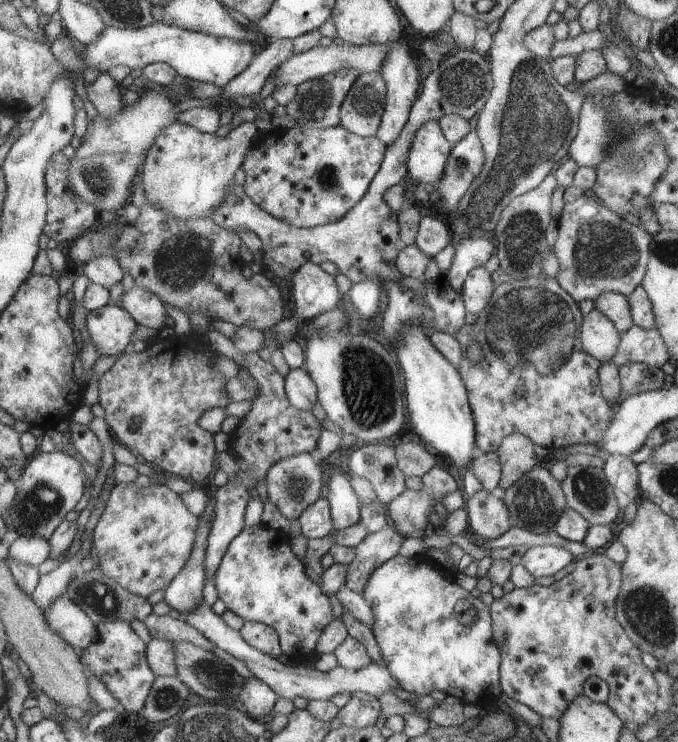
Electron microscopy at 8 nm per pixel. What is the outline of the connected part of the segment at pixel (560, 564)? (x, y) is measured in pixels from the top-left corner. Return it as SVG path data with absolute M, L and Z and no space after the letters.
M535 545L526 548L519 564L535 579L543 576L551 577L572 561L575 561L574 556L564 548L553 545Z

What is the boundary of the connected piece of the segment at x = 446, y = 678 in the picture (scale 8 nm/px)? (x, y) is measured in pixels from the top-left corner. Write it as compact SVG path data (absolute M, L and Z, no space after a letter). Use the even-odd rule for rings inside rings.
M395 555L372 571L365 580L361 596L373 612L370 629L384 665L403 690L417 697L428 695L433 690L441 690L446 695L458 698L463 704L477 704L487 696L493 701L499 697L502 692L499 686L501 656L497 644L493 642L490 608L477 597L474 598L469 592L459 588L456 582L449 582L445 569L437 569L422 557L403 558ZM459 600L468 602L471 610L475 611L477 620L472 624L463 625L456 620L459 612L455 612L455 608Z

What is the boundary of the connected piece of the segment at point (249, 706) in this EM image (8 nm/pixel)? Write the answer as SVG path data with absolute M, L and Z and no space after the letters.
M251 676L244 680L238 698L249 716L260 719L265 714L272 713L278 696L265 682Z

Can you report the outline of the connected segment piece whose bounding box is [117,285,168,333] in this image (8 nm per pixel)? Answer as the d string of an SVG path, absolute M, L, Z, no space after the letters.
M134 285L123 291L117 304L140 326L154 329L157 333L167 327L167 311L159 298L145 288Z

